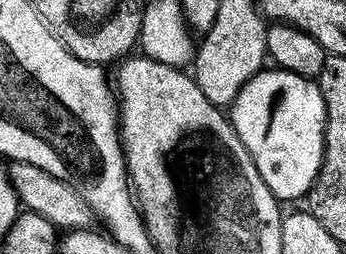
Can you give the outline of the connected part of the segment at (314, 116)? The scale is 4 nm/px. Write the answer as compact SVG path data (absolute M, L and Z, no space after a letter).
M280 67L262 68L260 73L255 74L254 77L241 88L239 95L233 100L231 106L231 120L233 122L233 129L239 135L243 147L247 147L247 151L251 155L251 159L255 163L255 167L263 179L263 183L267 183L269 190L277 196L278 202L286 203L285 201L297 201L300 197L302 200L302 198L308 194L309 188L315 183L315 179L321 170L323 155L325 154L325 104L323 103L320 84L318 84L316 80L301 77L298 73L292 73Z

